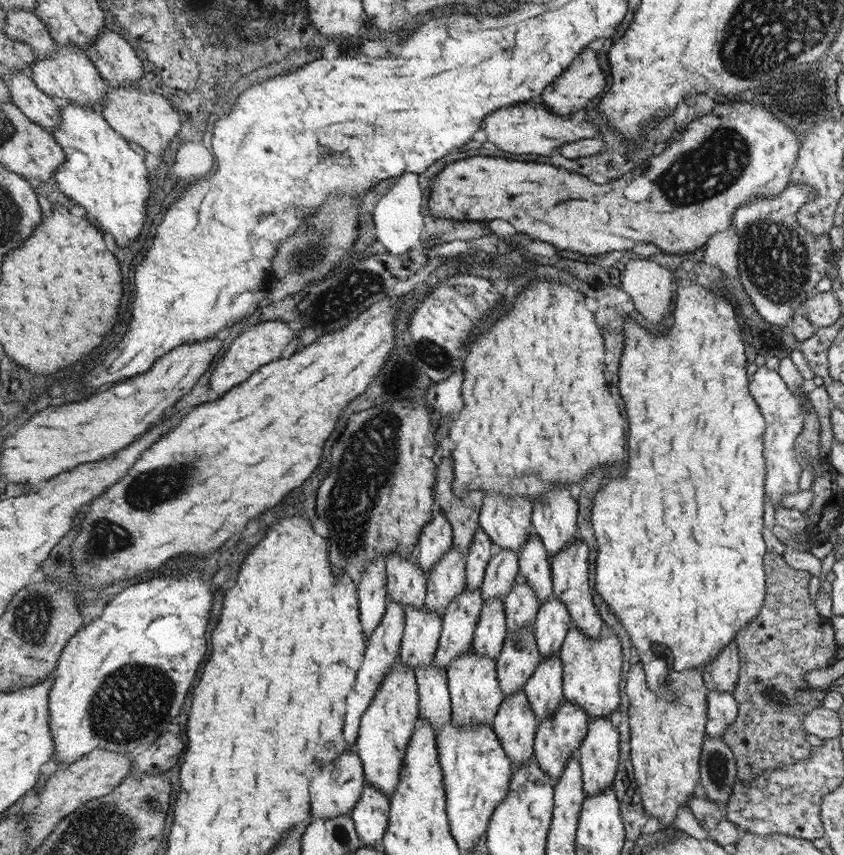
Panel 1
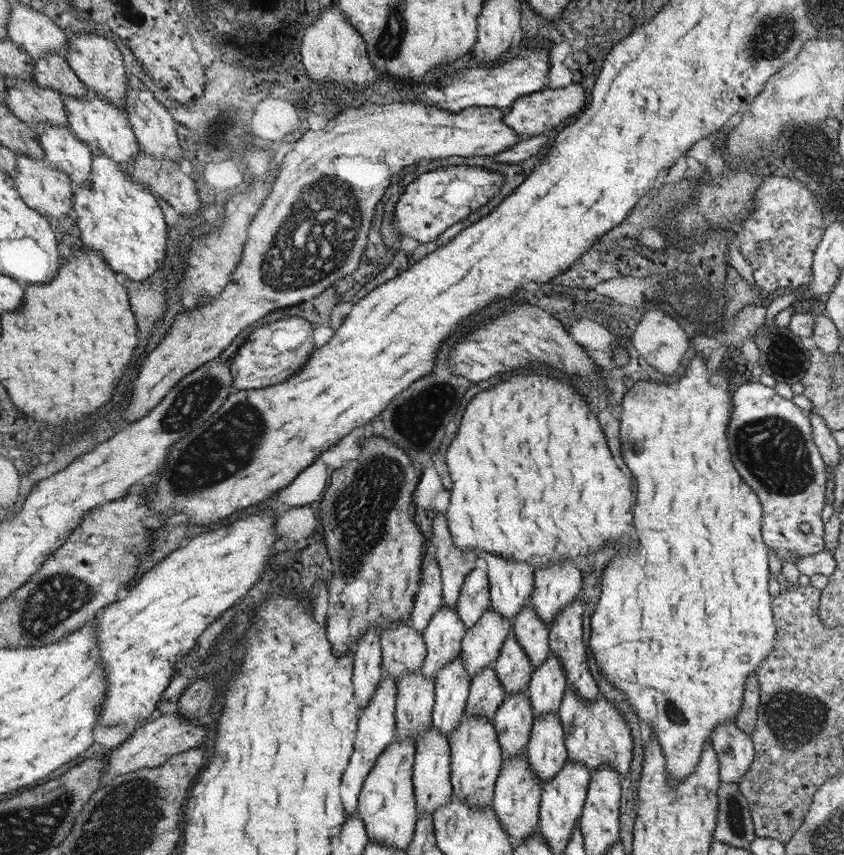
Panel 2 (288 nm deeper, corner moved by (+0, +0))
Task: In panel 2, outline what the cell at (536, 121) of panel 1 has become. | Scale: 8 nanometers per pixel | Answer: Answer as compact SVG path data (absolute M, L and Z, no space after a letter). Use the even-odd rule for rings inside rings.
M409 102L409 104L385 104L385 106L375 106L375 104L369 104L369 106L349 108L349 110L343 110L343 112L339 112L339 114L337 114L337 118L333 118L331 122L327 122L327 124L325 124L325 128L321 128L321 130L317 130L317 132L303 132L303 134L301 134L301 136L297 138L295 146L293 146L293 148L291 148L291 150L289 150L287 154L281 154L281 162L279 162L279 166L277 166L277 180L273 180L273 184L269 186L271 190L267 192L265 200L261 202L261 208L259 208L259 210L255 212L255 216L253 216L253 220L251 220L249 228L247 228L245 252L241 252L241 260L239 260L237 268L233 270L233 274L231 274L231 280L229 280L229 284L225 284L225 288L221 290L221 294L219 294L217 298L213 298L213 300L211 300L209 304L199 304L199 306L195 306L195 308L193 308L193 310L189 310L189 312L187 312L187 310L179 312L179 314L177 314L177 320L173 322L173 326L171 326L171 328L169 328L169 330L165 332L165 338L163 338L163 340L159 338L159 344L157 344L157 346L153 348L153 352L149 352L149 354L147 354L145 362L143 362L143 364L141 364L141 368L139 368L139 380L135 378L135 382L133 382L133 392L131 392L133 396L131 396L131 404L129 404L129 406L127 406L127 410L123 412L123 424L121 424L121 428L123 428L125 424L129 424L129 422L135 422L135 420L139 420L139 418L141 418L141 416L145 416L147 412L151 412L151 410L153 410L153 408L155 408L155 406L157 406L157 404L159 404L159 402L161 402L161 400L163 400L163 398L165 398L165 396L167 396L167 394L169 394L169 392L171 392L171 390L173 390L173 388L175 388L175 386L177 386L177 384L179 384L181 380L183 380L183 376L185 376L185 374L189 376L191 372L195 372L195 370L197 370L197 368L201 368L203 364L207 364L207 362L215 360L215 358L217 358L217 356L219 356L219 354L221 354L221 352L223 352L223 350L225 350L225 348L227 348L227 346L231 344L231 340L233 340L233 338L235 338L235 336L237 336L237 334L239 334L241 330L245 330L245 328L247 328L249 324L257 322L259 318L267 316L269 312L275 312L275 310L281 310L281 308L291 308L293 304L301 304L301 302L305 302L305 300L309 300L309 298L315 298L315 296L317 296L319 292L323 292L323 290L325 290L327 286L331 286L331 284L333 284L335 280L341 280L341 278L345 278L347 274L353 274L353 270L357 270L357 266L359 266L359 262L361 262L361 254L365 252L365 242L367 242L367 240L365 240L365 232L363 232L363 230L367 230L367 228L369 228L369 220L373 218L373 216L371 216L371 212L375 210L375 204L377 204L377 202L381 200L381 196L385 196L385 192L387 192L387 186L389 186L389 180L391 180L391 176L399 174L399 172L401 172L401 170L403 170L405 166L417 166L417 162L419 162L421 158L425 158L427 162L431 162L431 160L437 160L437 158L449 158L449 156L463 156L463 158L469 158L469 156L487 156L487 158L493 158L495 154L499 154L499 152L503 152L503 150L509 150L511 146L519 144L521 140L523 140L523 138L519 138L519 136L517 136L517 134L515 134L515 132L513 132L513 130L509 128L509 126L505 126L505 118L501 116L501 112L499 112L497 108L465 108L465 112L457 112L457 114L451 114L451 112L439 110L439 108L435 108L435 106L425 106L425 104L417 104L417 102Z

